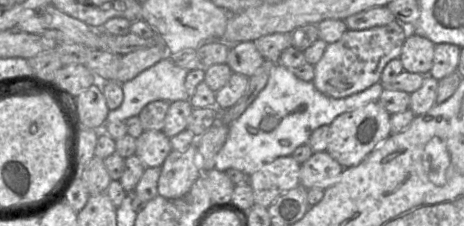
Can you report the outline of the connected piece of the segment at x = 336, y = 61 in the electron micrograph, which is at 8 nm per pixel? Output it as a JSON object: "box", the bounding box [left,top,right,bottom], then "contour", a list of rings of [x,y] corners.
{"box":[314,20,409,98],"contour":[[[397,20],[363,30],[348,29],[338,41],[327,45],[323,56],[314,65],[314,86],[326,96],[345,98],[380,82],[386,64],[400,57],[408,33],[409,28]]]}

